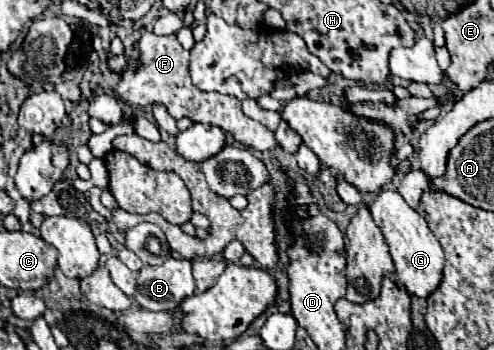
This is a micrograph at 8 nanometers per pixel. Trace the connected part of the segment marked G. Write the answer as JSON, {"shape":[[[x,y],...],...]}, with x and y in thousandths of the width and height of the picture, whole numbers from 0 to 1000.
{"shape":[[[791,540],[763,551],[747,586],[747,603],[751,603],[759,637],[767,643],[767,654],[779,666],[779,683],[787,694],[791,734],[800,751],[804,797],[820,814],[828,843],[868,849],[893,803],[901,734],[897,734],[897,711],[893,711],[885,677],[872,666],[868,643],[864,643],[864,631],[844,603],[836,603],[804,546],[791,546]]]}

